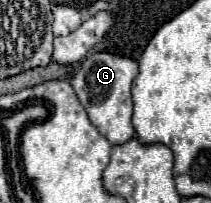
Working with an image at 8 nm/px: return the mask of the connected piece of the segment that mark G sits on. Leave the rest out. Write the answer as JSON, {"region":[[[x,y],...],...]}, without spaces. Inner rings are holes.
{"region":[[[95,51],[87,55],[87,59],[81,63],[81,69],[71,79],[71,85],[81,105],[85,105],[89,119],[101,131],[101,135],[105,135],[113,145],[121,145],[135,135],[131,123],[131,115],[133,115],[131,85],[137,75],[139,75],[139,65],[135,59],[107,53],[107,51]]]}

